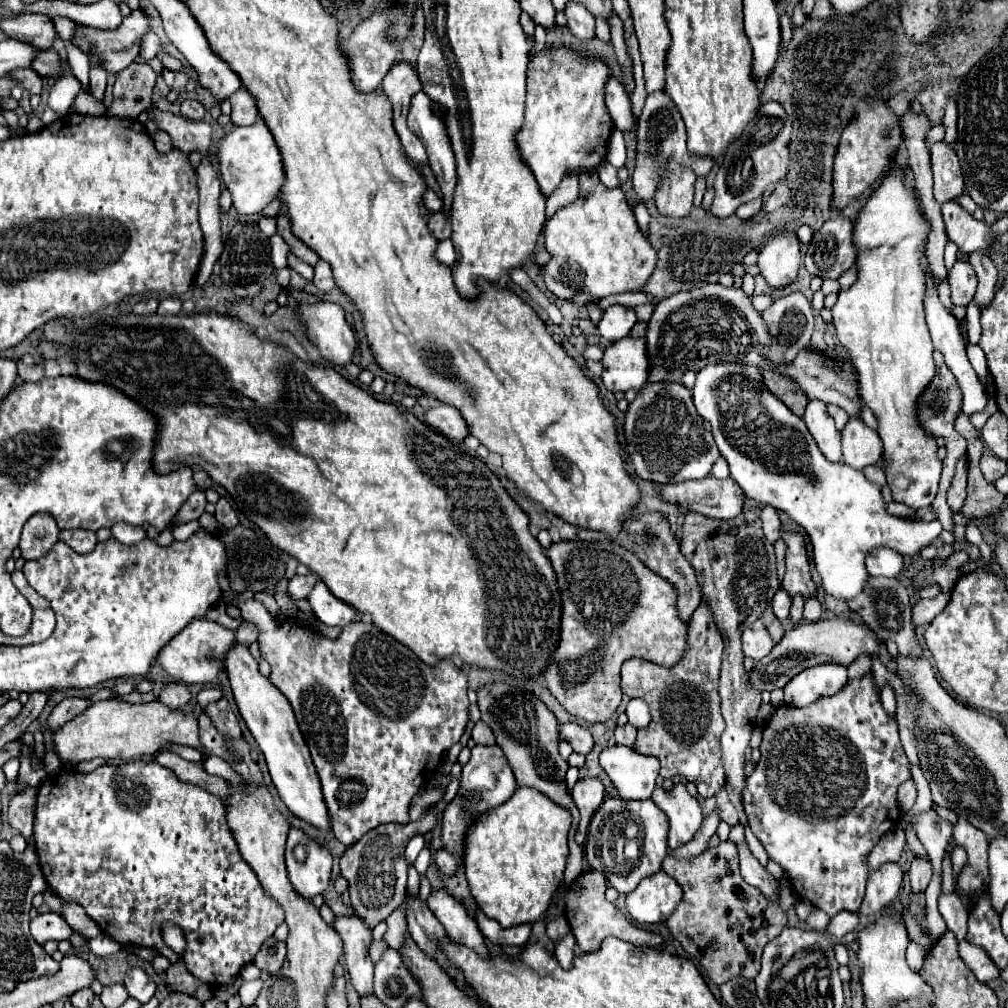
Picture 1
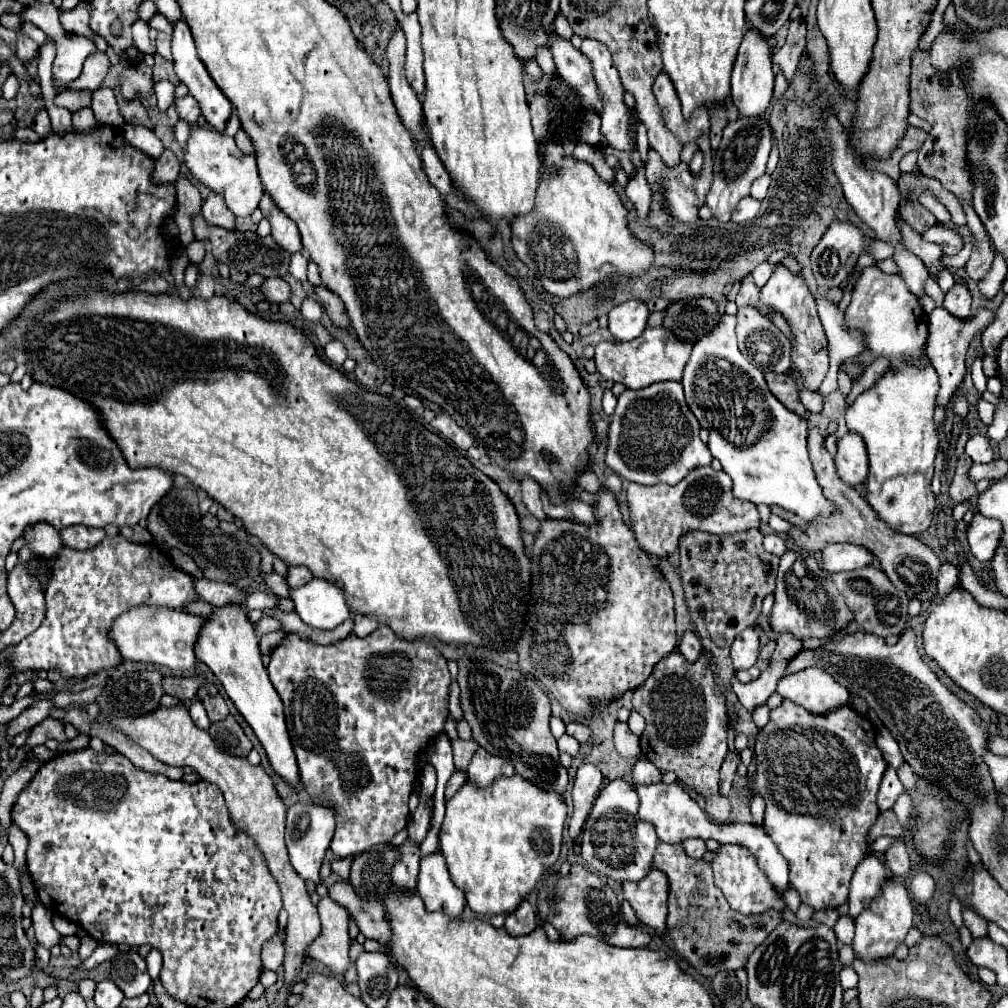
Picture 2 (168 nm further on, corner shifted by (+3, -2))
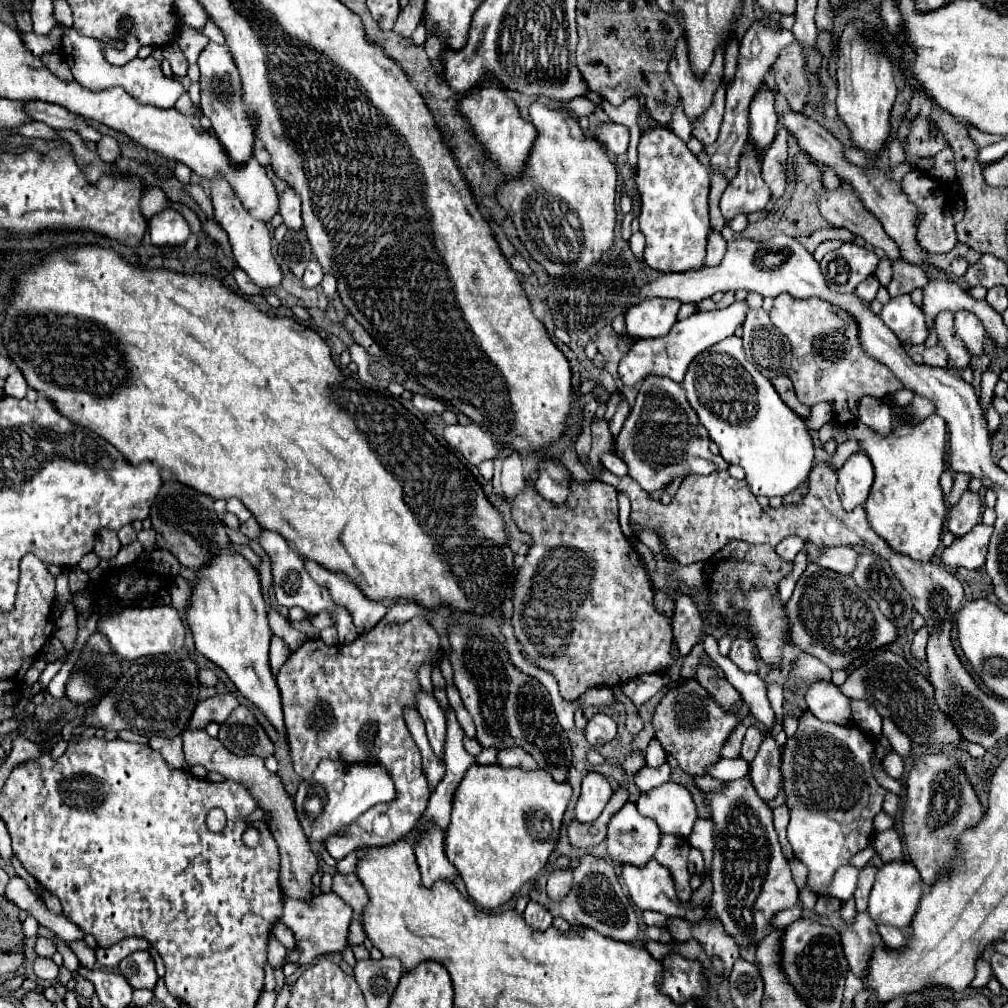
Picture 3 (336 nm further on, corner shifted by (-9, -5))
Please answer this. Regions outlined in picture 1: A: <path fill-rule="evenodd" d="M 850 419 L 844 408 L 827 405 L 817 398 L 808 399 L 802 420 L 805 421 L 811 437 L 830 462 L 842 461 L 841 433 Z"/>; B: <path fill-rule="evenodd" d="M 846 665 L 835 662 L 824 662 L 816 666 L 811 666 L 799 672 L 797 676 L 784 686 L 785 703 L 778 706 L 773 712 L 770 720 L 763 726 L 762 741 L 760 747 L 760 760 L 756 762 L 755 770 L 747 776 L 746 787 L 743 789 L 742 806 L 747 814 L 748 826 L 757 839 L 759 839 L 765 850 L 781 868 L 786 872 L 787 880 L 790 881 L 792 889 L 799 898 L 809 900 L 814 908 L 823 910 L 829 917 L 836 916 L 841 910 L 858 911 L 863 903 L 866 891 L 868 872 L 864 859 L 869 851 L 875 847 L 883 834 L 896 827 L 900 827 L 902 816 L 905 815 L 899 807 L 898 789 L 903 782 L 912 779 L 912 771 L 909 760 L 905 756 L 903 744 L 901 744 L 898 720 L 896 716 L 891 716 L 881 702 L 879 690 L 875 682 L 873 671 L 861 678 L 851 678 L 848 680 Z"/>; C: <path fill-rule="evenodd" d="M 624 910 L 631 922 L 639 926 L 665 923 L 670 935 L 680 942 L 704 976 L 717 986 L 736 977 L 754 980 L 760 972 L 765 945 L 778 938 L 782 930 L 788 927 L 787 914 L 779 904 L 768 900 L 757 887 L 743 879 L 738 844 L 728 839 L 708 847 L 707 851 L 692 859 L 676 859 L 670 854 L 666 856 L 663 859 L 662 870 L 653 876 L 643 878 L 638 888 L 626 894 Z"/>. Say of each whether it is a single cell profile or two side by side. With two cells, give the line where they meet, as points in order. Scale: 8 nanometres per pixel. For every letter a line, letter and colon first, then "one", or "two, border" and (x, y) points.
A: two, border (827, 405), (827, 411), (839, 431)
B: two, border (848, 680), (833, 695), (820, 697), (809, 705), (798, 707), (785, 703)
C: two, border (662, 868), (682, 890), (681, 900), (665, 923)

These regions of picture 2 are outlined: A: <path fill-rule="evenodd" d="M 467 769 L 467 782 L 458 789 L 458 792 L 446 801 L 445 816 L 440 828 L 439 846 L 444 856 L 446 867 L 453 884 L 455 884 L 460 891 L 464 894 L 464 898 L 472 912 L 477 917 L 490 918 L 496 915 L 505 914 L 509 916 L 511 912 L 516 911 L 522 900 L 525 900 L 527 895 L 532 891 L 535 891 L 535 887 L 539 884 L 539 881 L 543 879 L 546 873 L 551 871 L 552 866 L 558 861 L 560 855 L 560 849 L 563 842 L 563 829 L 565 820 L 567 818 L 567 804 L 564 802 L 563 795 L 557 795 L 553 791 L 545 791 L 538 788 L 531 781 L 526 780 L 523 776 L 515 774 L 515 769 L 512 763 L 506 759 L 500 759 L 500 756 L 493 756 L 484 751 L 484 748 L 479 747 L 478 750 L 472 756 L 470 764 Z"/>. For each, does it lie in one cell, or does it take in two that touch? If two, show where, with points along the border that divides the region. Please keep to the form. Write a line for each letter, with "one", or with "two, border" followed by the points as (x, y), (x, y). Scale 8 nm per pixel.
A: two, border (514, 774), (499, 776), (487, 786), (476, 786), (473, 783), (467, 782)

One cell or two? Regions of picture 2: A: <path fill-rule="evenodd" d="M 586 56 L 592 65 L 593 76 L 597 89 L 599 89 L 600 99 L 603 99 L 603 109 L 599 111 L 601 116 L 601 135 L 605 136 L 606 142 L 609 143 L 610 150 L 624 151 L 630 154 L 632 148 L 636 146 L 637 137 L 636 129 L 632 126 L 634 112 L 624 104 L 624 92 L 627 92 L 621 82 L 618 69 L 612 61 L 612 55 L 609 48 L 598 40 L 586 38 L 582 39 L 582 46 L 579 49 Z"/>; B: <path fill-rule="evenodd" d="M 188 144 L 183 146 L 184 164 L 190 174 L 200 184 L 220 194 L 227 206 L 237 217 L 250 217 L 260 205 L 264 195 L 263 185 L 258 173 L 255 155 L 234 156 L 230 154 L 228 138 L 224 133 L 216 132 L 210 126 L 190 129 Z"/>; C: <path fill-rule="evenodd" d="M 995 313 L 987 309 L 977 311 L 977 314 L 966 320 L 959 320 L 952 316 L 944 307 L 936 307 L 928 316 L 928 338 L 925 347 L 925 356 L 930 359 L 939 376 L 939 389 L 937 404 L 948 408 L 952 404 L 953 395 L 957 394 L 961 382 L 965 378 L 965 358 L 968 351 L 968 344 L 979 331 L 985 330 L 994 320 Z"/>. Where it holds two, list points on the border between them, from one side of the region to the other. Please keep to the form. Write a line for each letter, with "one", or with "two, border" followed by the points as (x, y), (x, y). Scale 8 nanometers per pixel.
A: one
B: one
C: one

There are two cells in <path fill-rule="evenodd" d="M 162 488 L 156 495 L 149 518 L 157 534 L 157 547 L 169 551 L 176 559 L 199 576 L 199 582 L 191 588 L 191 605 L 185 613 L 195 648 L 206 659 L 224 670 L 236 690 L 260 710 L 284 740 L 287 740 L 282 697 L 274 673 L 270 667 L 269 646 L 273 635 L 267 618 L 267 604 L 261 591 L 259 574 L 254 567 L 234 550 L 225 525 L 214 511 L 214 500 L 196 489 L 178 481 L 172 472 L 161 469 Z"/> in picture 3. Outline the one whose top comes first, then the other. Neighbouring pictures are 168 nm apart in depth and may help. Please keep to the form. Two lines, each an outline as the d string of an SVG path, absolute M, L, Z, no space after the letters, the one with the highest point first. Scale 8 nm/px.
M161 469L162 488L156 495L149 518L157 534L157 547L169 551L194 572L206 571L212 558L223 550L234 549L225 525L214 511L214 500L178 481L172 472Z
M234 549L223 550L221 554L212 558L206 571L197 572L199 582L191 588L191 605L185 613L185 622L192 633L197 651L224 670L236 690L253 703L268 719L273 729L287 740L282 697L270 667L269 646L273 633L268 624L267 604L258 575L257 570L254 570L254 567L244 559L244 556L240 556L239 552Z

